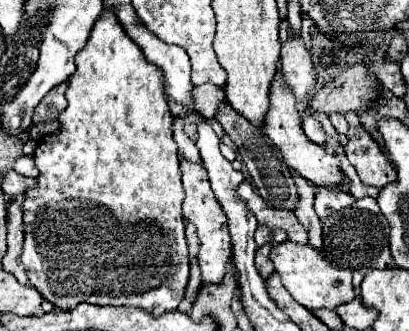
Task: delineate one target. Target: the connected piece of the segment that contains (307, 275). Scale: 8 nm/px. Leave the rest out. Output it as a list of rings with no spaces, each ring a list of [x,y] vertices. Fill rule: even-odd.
[[[292,241],[278,243],[270,251],[270,259],[272,259],[274,271],[280,275],[286,291],[294,297],[294,301],[298,301],[302,307],[306,307],[310,311],[314,311],[314,309],[336,309],[338,305],[354,299],[352,271],[332,267],[320,255],[320,251],[310,247],[310,245],[298,245]]]

